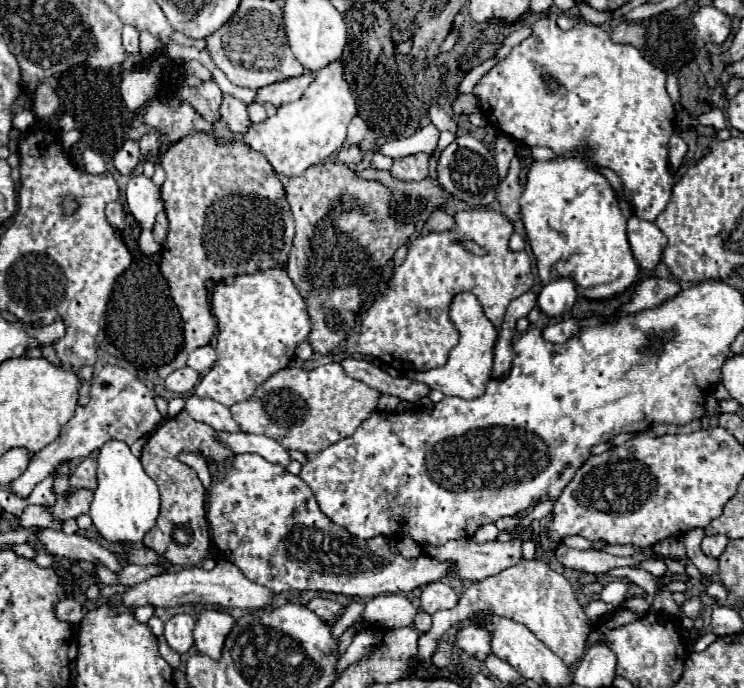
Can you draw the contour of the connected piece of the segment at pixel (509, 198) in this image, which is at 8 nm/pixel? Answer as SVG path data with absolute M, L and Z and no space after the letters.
M514 157L512 163L510 163L510 169L508 169L508 175L500 183L500 189L498 189L498 203L502 207L502 213L510 221L518 221L520 219L518 199L522 195L522 185L520 185L518 175L520 175L520 161L518 161L518 157Z

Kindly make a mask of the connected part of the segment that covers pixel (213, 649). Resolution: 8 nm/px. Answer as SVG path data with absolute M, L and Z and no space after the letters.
M218 609L202 611L194 629L194 645L198 647L200 653L212 659L220 659L224 639L230 633L232 625L234 619L226 611L218 611Z

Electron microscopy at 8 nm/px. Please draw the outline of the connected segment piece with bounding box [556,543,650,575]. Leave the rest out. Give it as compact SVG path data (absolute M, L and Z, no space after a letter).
M558 545L556 549L558 553L558 561L564 565L564 567L570 567L570 569L578 569L578 571L586 571L586 573L594 573L594 575L600 575L600 573L606 573L614 567L632 567L634 563L642 561L642 559L650 559L648 555L632 555L632 557L614 557L614 555L608 555L604 551L576 551L576 549L570 549L566 545Z

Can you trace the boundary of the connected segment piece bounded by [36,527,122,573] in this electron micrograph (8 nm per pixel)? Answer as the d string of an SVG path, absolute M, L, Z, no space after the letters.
M42 529L36 533L38 543L54 557L66 557L66 559L76 559L76 561L90 561L90 563L100 563L106 565L110 571L120 571L122 563L118 555L106 551L98 543L80 537L80 535L66 535L56 529Z

